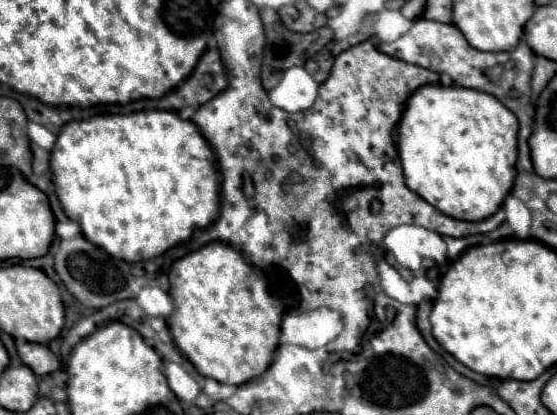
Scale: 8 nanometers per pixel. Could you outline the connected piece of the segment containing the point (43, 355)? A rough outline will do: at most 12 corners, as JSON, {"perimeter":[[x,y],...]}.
{"perimeter":[[20,343],[18,357],[38,377],[60,369],[52,351],[38,343]]}

